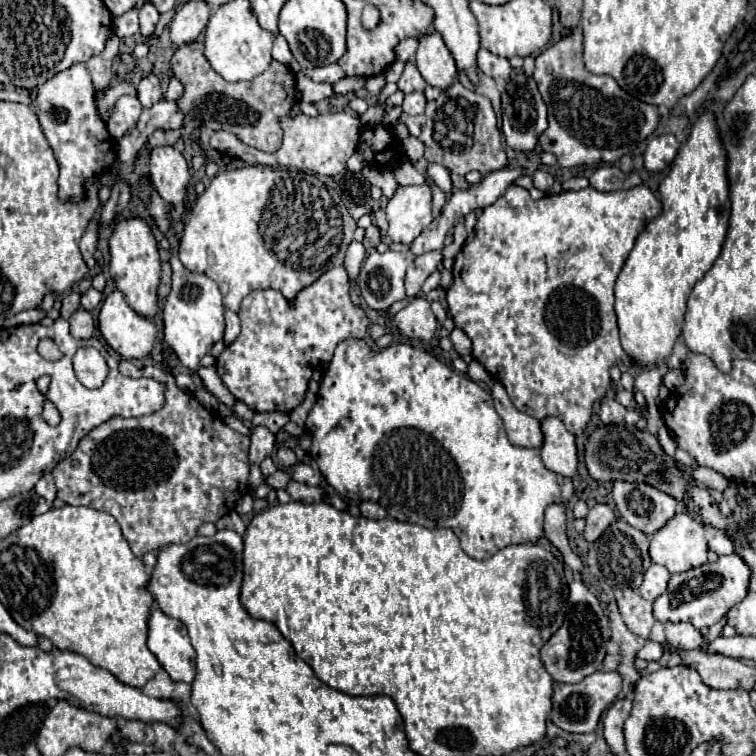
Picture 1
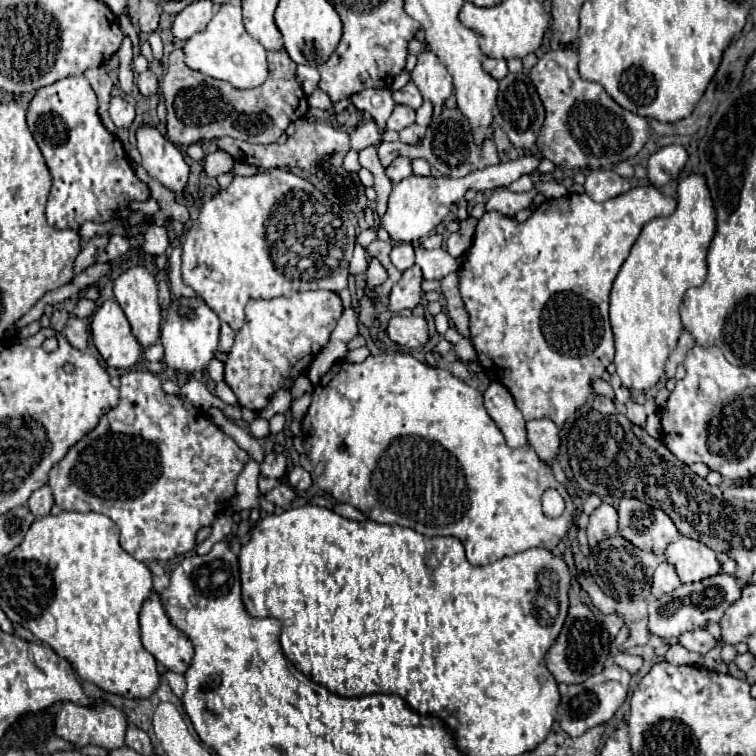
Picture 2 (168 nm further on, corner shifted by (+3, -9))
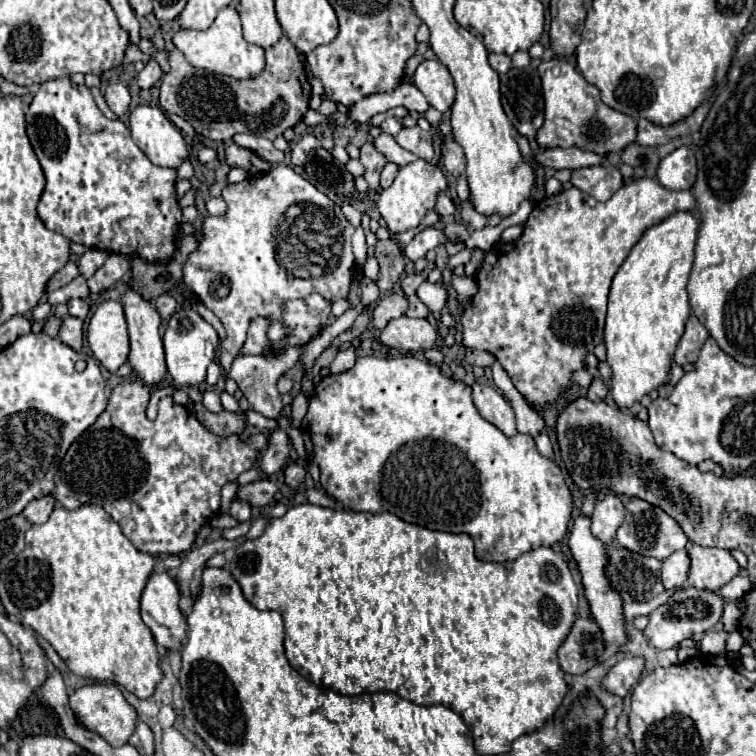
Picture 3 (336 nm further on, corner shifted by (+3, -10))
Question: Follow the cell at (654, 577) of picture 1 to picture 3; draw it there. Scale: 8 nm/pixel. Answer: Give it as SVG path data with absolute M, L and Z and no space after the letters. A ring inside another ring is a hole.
M677 550L673 552L661 568L661 578L663 578L663 586L665 588L681 588L687 582L687 574L689 574L689 554L687 550Z

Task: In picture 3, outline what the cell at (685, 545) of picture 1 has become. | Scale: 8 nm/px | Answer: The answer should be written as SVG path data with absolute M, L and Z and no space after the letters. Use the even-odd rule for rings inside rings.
M687 544L687 552L691 558L689 586L719 590L741 570L729 550Z

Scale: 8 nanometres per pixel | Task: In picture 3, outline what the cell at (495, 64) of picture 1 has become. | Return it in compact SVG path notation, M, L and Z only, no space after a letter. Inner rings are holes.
M489 54L489 64L499 74L505 74L511 68L511 58L507 54Z

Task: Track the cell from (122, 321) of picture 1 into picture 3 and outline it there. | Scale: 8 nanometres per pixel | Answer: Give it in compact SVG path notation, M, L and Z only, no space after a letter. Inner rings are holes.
M105 300L99 304L87 328L87 340L93 356L111 374L127 362L129 336L121 302Z

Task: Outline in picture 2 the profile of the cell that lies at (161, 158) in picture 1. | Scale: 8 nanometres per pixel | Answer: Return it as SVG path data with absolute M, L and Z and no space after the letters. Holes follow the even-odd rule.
M141 125L137 129L137 149L149 177L157 179L173 193L183 193L189 179L189 165L185 163L183 153L169 143L159 129Z

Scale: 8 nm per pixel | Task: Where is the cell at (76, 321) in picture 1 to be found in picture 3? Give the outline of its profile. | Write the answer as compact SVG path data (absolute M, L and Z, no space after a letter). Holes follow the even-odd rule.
M67 316L61 324L59 330L59 340L67 346L71 346L75 352L81 352L81 344L83 344L83 320Z

